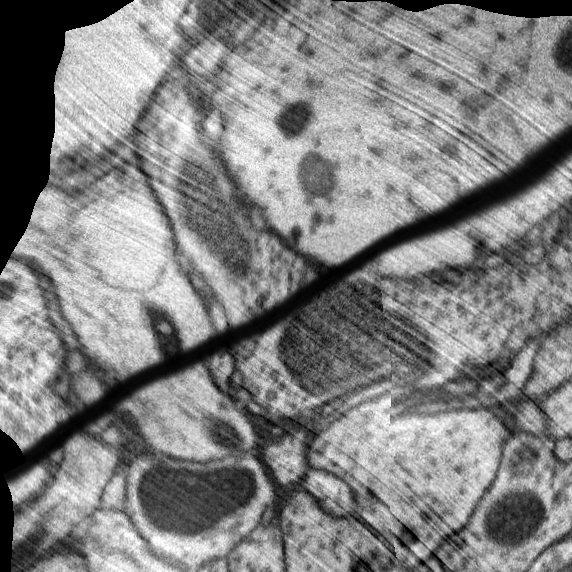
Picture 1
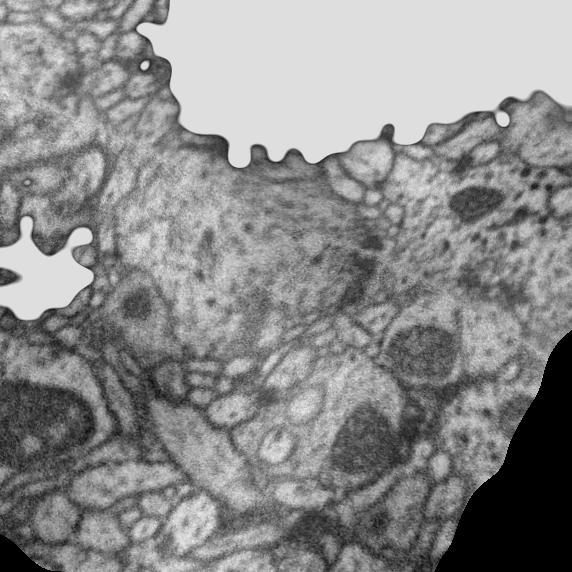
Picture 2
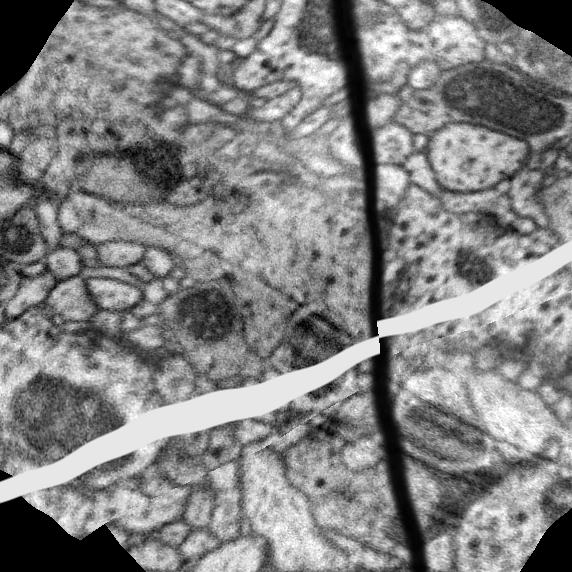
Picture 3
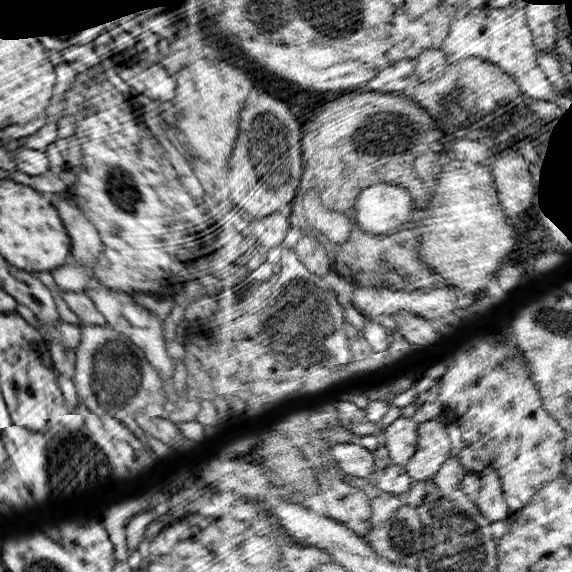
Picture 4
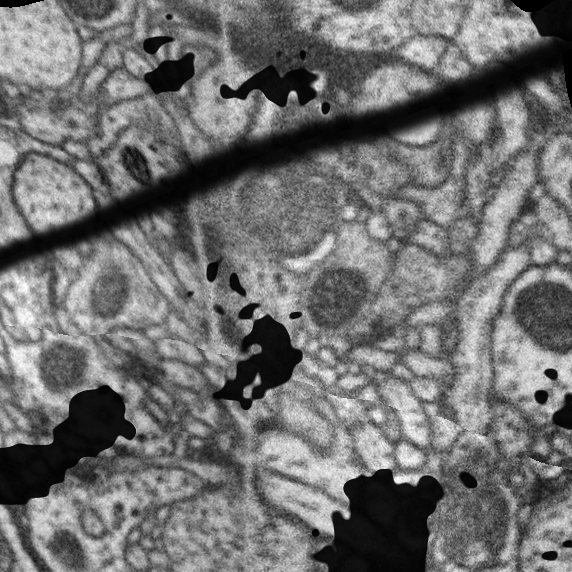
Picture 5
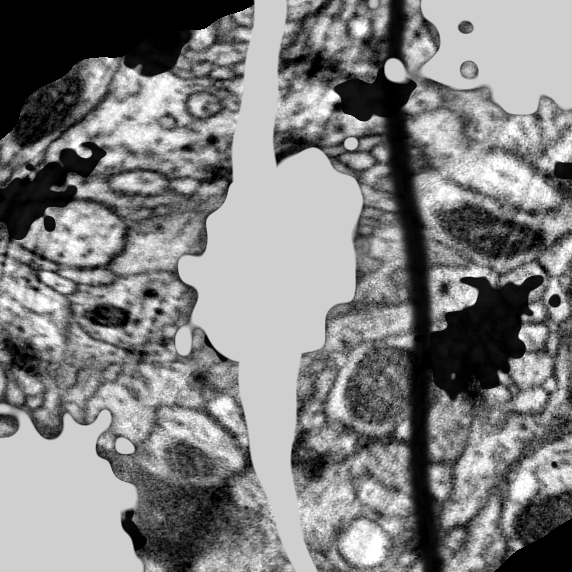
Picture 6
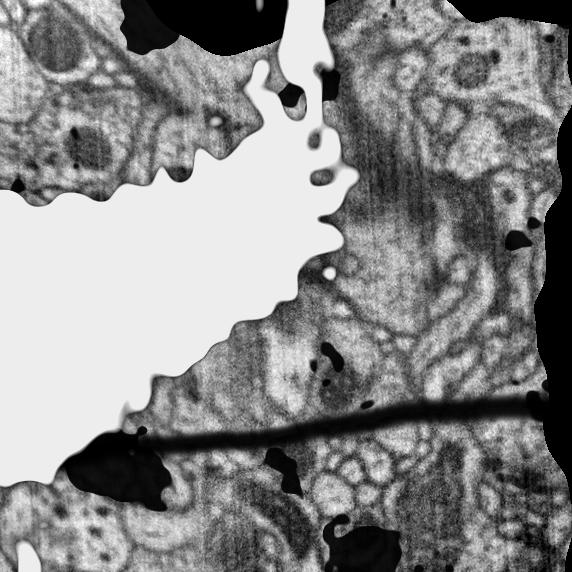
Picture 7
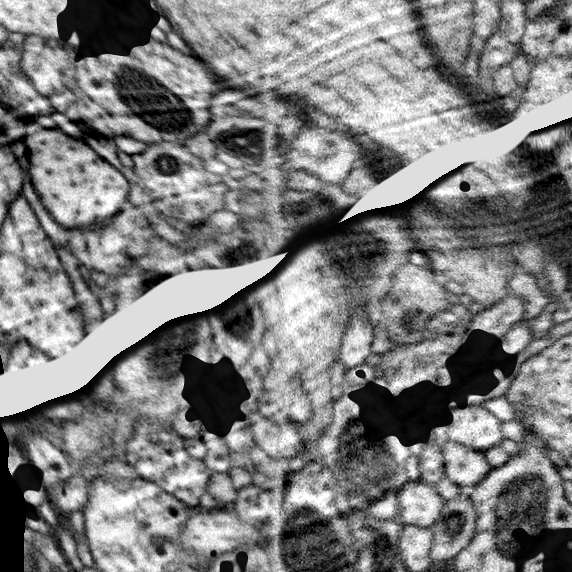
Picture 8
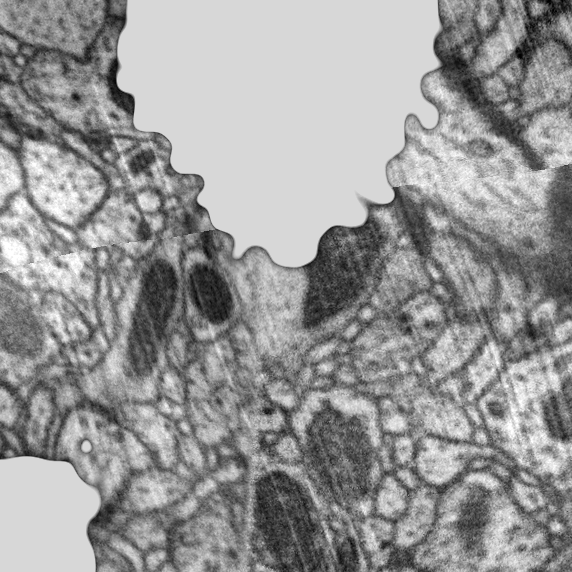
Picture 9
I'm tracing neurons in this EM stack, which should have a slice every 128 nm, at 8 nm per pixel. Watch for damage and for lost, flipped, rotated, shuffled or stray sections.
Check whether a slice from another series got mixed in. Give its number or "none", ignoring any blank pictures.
1

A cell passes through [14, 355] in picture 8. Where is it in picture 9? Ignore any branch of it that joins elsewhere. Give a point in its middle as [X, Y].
[60, 317]

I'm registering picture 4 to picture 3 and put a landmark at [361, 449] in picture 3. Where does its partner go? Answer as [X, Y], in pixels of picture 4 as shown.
[340, 223]

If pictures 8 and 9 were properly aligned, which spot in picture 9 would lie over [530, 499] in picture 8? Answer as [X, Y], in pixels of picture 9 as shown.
[486, 501]

